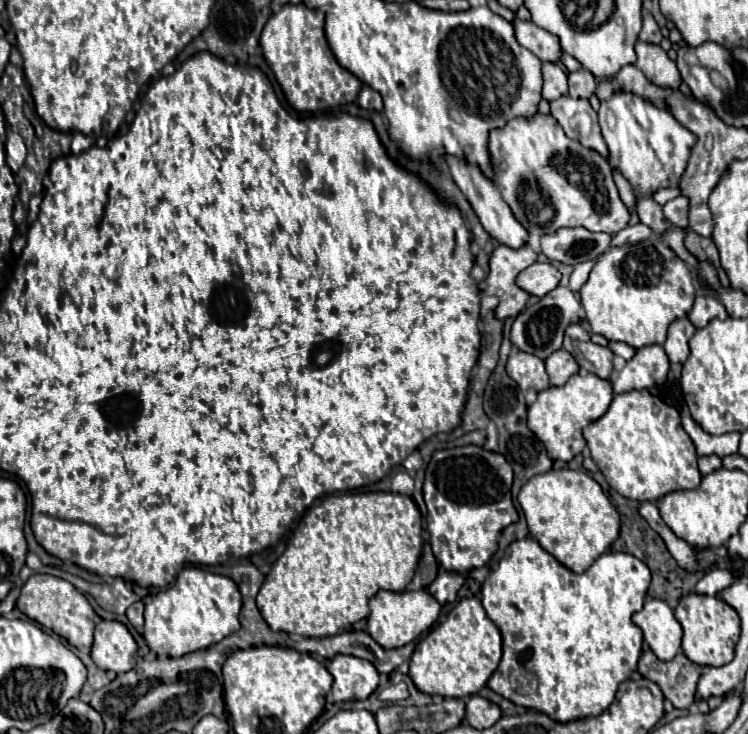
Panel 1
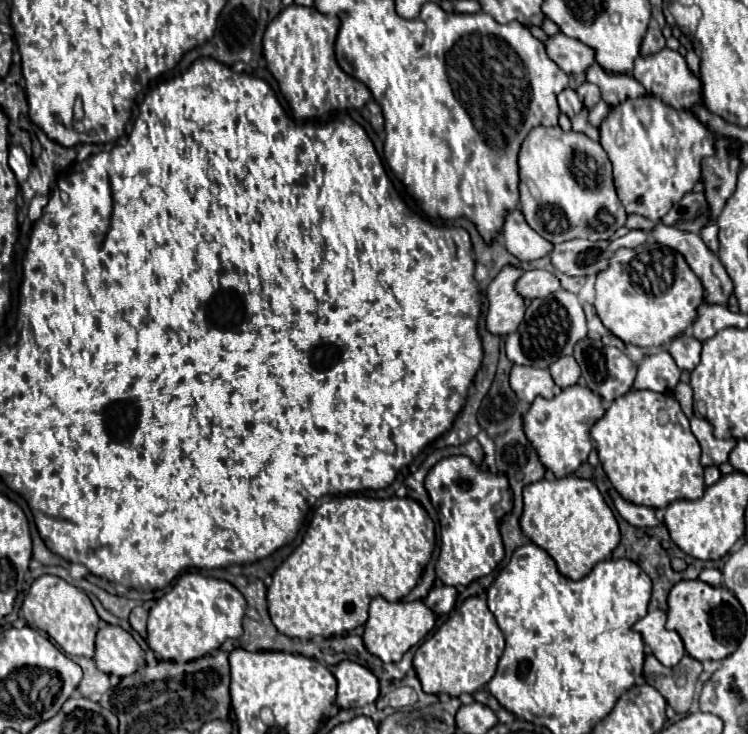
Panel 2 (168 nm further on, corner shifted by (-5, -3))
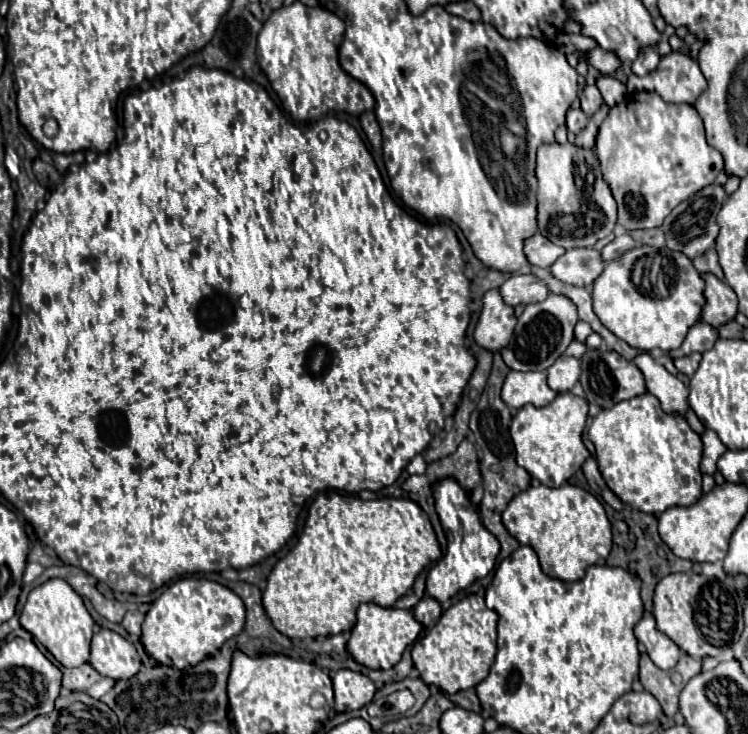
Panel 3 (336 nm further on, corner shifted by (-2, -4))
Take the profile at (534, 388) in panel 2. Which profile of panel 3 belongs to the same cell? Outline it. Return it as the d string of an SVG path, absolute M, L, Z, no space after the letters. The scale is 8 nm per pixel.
M509 371L503 383L501 397L509 407L521 409L527 403L543 407L551 403L557 397L557 393L547 385L547 375L541 371Z

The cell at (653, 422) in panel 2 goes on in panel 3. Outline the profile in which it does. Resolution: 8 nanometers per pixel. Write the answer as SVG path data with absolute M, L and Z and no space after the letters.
M649 391L621 401L611 409L603 409L591 423L587 437L595 445L599 471L607 487L627 505L643 513L663 513L673 505L693 505L701 497L701 471L699 471L699 451L703 445L699 435L689 429L689 423L679 413L665 413L659 405L659 399Z

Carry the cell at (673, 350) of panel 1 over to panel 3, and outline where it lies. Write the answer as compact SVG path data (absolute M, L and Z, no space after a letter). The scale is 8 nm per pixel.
M691 353L691 355L685 355L685 357L677 357L677 359L673 359L675 367L677 367L681 373L689 375L689 377L697 371L699 361L701 361L701 353Z

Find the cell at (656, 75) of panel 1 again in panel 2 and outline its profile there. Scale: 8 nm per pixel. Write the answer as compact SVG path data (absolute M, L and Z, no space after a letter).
M664 48L658 54L652 54L648 58L638 56L634 62L634 78L646 88L646 94L660 98L664 104L668 104L672 108L686 108L688 110L692 106L700 104L700 100L702 100L700 78L694 76L694 72L690 72L684 56L680 52L670 50L670 48Z

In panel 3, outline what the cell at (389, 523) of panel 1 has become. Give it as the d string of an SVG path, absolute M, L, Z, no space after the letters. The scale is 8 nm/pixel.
M319 493L311 505L309 505L309 517L307 517L307 523L305 523L305 529L297 541L297 545L287 553L287 557L283 557L275 569L271 571L269 575L269 581L267 581L267 589L263 591L263 607L267 611L267 615L271 617L273 621L273 627L277 631L281 631L283 635L291 639L305 639L316 638L319 636L337 635L337 633L343 633L343 631L351 631L353 625L355 625L355 613L357 613L357 607L361 603L377 603L381 607L393 607L393 603L403 597L415 583L415 577L421 573L421 569L425 565L429 565L431 561L437 561L441 557L441 547L437 543L437 537L435 537L435 531L431 527L431 521L427 517L427 513L417 505L413 503L411 499L393 499L393 497L387 497L387 499L375 499L375 501L361 501L361 499L353 499L353 497L343 497L343 495L337 495L337 493Z

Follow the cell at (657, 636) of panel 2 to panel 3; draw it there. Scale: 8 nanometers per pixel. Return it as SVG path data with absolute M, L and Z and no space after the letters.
M645 615L637 625L635 625L635 637L639 643L645 645L647 655L651 657L651 661L661 667L661 669L671 669L675 667L675 663L679 661L681 649L665 635L657 629L655 625L655 617L653 615Z

